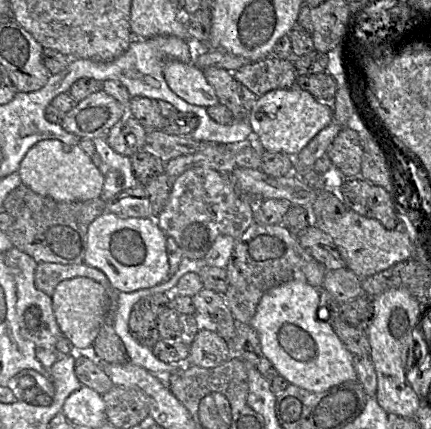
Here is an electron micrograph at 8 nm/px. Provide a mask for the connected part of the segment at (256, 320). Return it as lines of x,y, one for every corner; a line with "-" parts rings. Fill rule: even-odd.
291,281
268,290
261,298
250,325
258,334
263,357
276,368
278,374
290,384
311,392
323,392
346,381
357,380
353,354
334,332
331,324
320,321
320,291
309,284

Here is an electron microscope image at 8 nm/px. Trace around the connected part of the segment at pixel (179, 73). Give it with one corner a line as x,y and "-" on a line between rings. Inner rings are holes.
170,59
164,64
163,74
169,88
186,102
206,108
219,103
204,71
195,64

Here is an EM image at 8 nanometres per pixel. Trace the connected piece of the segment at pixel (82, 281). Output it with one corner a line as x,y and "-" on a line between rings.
75,277
60,282
51,299
62,334
71,341
77,353
90,352
95,338
106,324
108,296
104,287
93,279

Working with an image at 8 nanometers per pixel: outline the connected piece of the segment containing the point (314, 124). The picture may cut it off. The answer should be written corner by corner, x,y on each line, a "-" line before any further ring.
295,85
274,89
258,96
248,112
248,121
255,135
256,144
266,152
279,152
295,157
316,134
333,121
330,102
316,99
308,91

